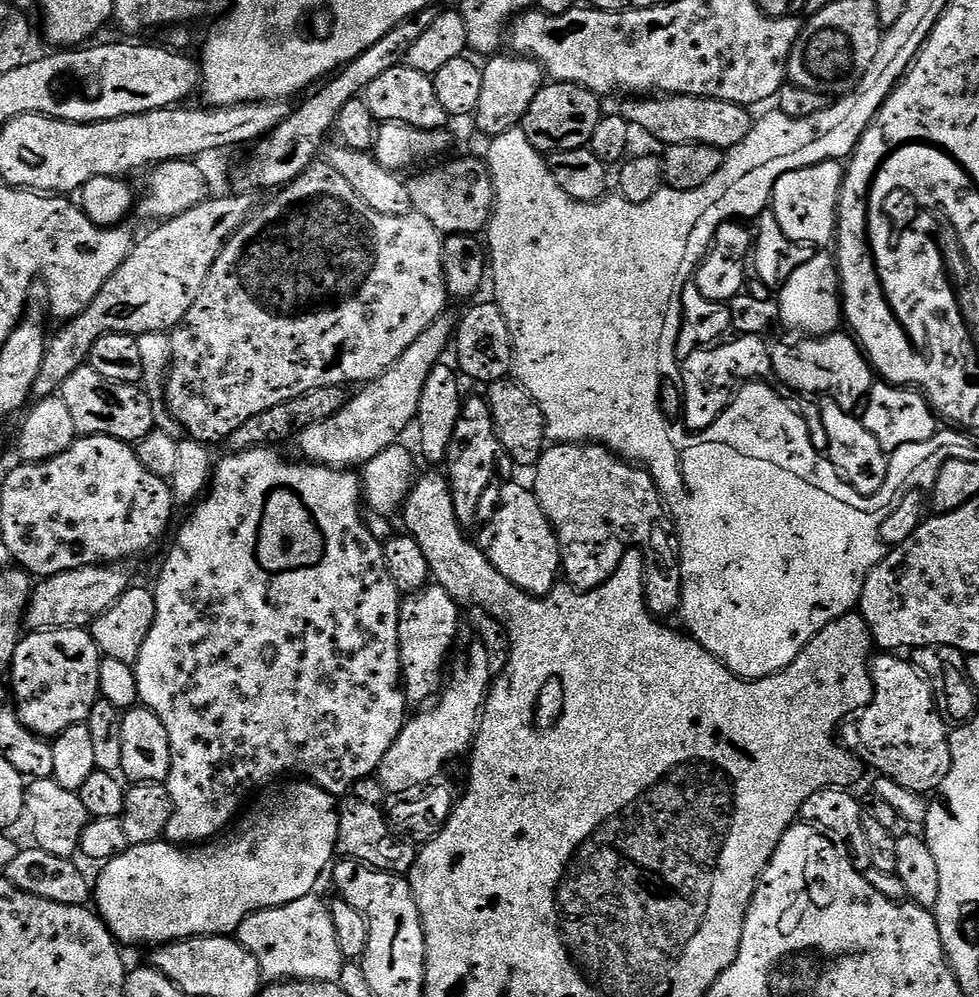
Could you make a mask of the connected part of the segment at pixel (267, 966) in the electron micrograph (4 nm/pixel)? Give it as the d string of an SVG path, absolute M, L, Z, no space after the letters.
M313 894L298 898L286 906L267 908L247 916L238 929L238 939L254 958L258 958L261 973L269 981L321 980L339 981L346 963L342 950L338 950L338 934L334 934L331 907Z

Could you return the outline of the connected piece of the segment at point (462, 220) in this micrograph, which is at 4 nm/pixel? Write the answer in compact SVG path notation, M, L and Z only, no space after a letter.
M467 154L418 173L413 180L407 181L407 185L413 209L430 218L440 233L450 236L483 233L496 207L496 187L492 181L492 172L485 161Z

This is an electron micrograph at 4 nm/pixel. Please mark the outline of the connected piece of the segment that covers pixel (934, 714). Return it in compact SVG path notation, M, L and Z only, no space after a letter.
M880 654L871 661L872 701L840 725L838 736L849 752L864 761L871 771L873 768L873 773L889 776L894 782L898 782L898 786L906 786L906 790L911 792L932 794L944 785L946 774L950 774L950 728L947 728L949 725L936 703L936 694L929 677L911 659L903 660L900 656L903 655Z

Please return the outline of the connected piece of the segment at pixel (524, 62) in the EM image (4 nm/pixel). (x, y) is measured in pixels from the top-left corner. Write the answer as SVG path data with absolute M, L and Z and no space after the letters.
M496 54L482 68L482 94L478 98L478 106L474 113L475 131L484 132L490 137L501 136L517 127L523 121L526 110L530 110L530 102L538 94L538 90L546 83L546 73L535 60L519 54Z

